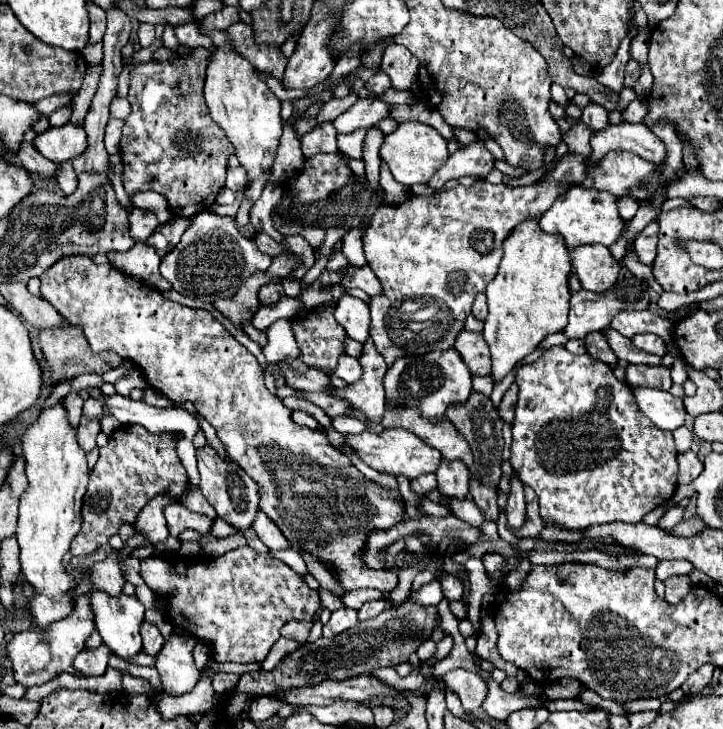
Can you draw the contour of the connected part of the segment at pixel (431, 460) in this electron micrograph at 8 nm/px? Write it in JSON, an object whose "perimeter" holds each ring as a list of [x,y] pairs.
{"perimeter":[[[367,428],[361,434],[347,434],[345,446],[349,446],[373,470],[389,474],[389,476],[405,476],[409,480],[415,480],[417,476],[423,476],[429,472],[435,472],[441,462],[441,454],[435,448],[427,446],[419,436],[415,436],[403,428],[383,430],[379,434]]]}

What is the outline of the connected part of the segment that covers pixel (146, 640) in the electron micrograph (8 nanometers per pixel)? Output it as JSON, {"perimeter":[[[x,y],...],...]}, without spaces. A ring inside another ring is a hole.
{"perimeter":[[[147,620],[141,626],[141,638],[143,638],[143,652],[149,654],[149,656],[157,656],[161,646],[163,646],[163,642],[165,642],[165,638],[157,630],[157,626],[147,622]]]}

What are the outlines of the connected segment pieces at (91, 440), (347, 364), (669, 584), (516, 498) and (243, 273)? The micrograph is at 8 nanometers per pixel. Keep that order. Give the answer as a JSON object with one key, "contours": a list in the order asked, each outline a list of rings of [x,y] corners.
{"contours":[[[[85,418],[81,420],[81,424],[77,428],[77,442],[85,452],[91,452],[95,448],[95,438],[97,438],[99,430],[101,430],[99,422],[85,422]]],[[[343,355],[339,358],[337,370],[333,370],[335,376],[339,376],[341,380],[345,380],[347,384],[359,380],[361,374],[361,366],[357,364],[357,358]]],[[[671,576],[665,580],[665,600],[669,604],[681,602],[691,590],[691,580],[689,576]]],[[[517,474],[511,476],[511,494],[507,500],[507,524],[509,524],[509,528],[521,528],[525,524],[523,484],[517,478]]],[[[203,210],[191,218],[191,228],[183,234],[179,246],[161,260],[161,274],[171,286],[189,298],[217,302],[235,296],[239,286],[255,272],[265,272],[271,256],[263,254],[253,240],[243,236],[230,216]]]]}

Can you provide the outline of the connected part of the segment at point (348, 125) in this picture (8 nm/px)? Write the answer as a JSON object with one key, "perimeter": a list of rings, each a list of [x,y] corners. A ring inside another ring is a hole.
{"perimeter":[[[361,98],[347,112],[335,118],[333,126],[339,134],[349,134],[357,128],[373,128],[381,118],[387,118],[387,112],[389,112],[389,104],[385,104],[383,100]]]}

